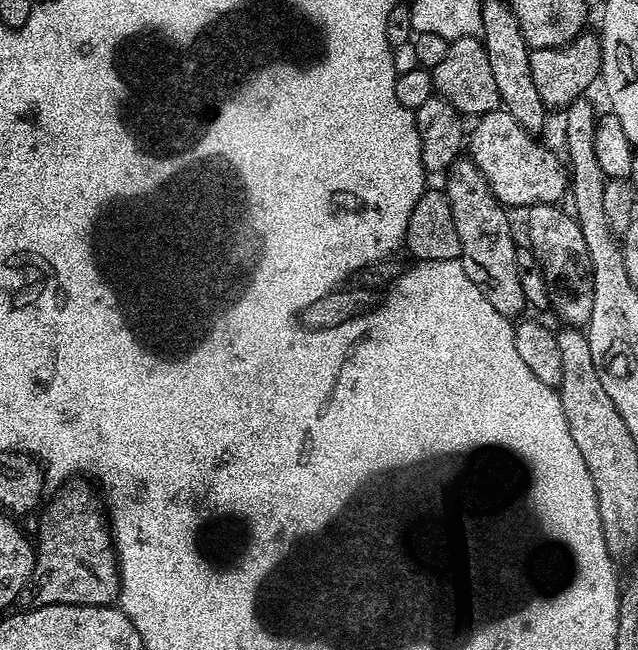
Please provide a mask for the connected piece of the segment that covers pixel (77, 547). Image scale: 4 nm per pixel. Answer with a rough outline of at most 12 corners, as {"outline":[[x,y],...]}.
{"outline":[[90,489],[40,520],[21,609],[111,605],[120,566]]}

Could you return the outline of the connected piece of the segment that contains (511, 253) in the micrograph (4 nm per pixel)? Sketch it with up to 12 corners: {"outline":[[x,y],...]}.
{"outline":[[470,158],[443,180],[459,260],[498,314],[523,317],[509,209]]}

